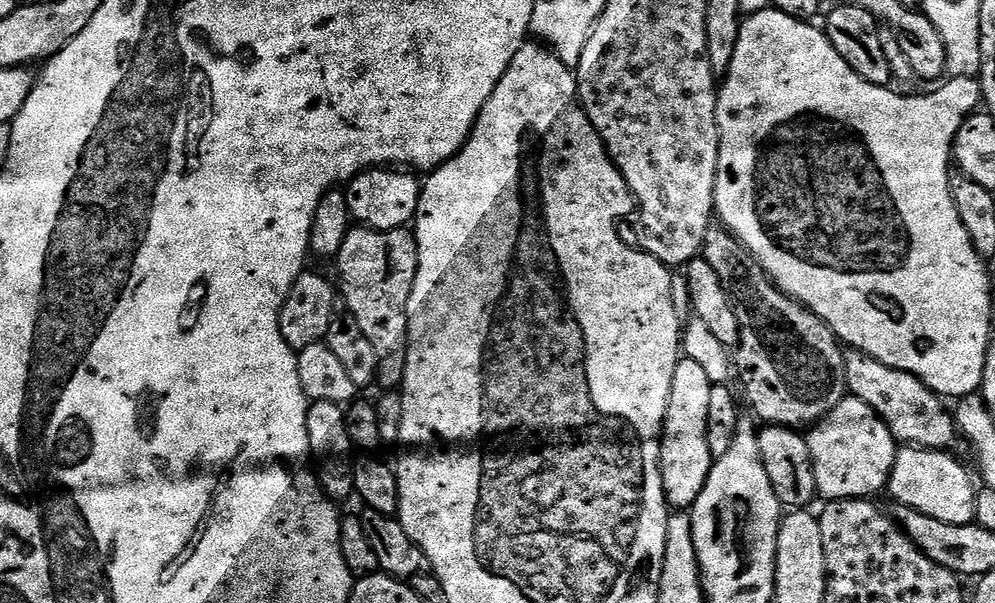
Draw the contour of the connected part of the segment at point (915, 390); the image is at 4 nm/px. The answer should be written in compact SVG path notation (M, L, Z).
M848 350L844 353L844 369L846 370L846 382L848 383L848 392L857 396L890 430L890 434L895 438L897 445L915 446L917 448L933 448L935 452L955 449L956 440L961 439L960 429L956 426L956 417L951 411L944 409L945 401L931 392L923 382L914 374L894 370L874 358L870 358L865 352Z

